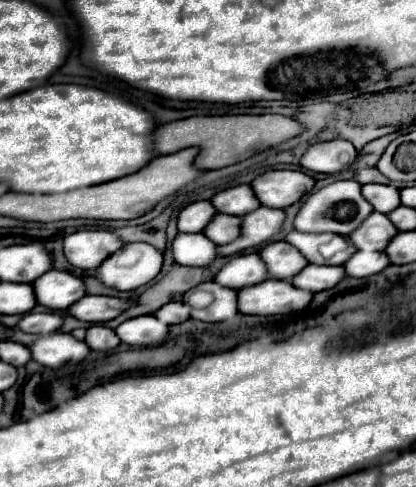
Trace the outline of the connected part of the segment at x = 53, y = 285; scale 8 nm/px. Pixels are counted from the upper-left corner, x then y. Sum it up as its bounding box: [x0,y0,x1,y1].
[33,268,87,310]

